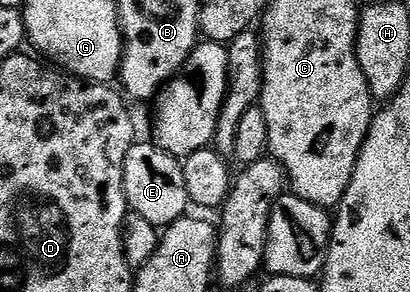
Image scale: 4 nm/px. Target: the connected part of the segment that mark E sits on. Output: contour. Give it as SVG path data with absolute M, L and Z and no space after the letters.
M144 140L137 141L126 156L124 161L124 194L128 198L128 208L131 213L150 220L150 224L154 224L157 228L163 228L189 213L190 203L186 192L184 167L181 159L176 158L173 154L166 153L165 150L160 149L151 141L148 142L144 142Z

